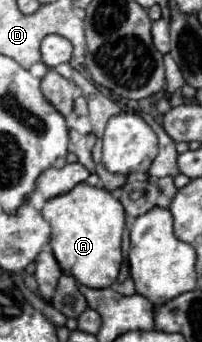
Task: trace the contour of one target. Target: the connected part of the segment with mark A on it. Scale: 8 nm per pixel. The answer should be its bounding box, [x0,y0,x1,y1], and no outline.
[41,183,125,289]

